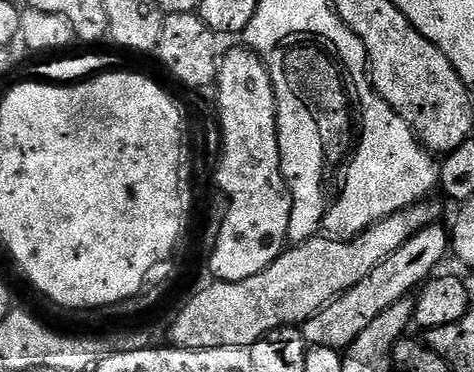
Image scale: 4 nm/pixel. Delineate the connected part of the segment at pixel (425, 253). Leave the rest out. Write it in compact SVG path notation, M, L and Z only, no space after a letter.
M433 225L422 229L398 253L386 257L382 265L378 265L365 279L358 281L350 290L344 291L339 297L326 304L318 314L312 315L302 324L304 340L309 345L317 347L334 347L347 349L352 342L394 301L405 298L409 293L415 292L437 270L436 266L450 255L450 231L447 226Z

